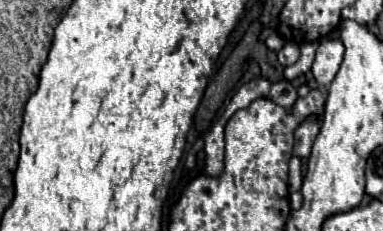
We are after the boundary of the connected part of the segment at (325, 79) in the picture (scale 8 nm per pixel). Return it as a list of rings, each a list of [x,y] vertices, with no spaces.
[[[327,40],[327,42],[319,44],[311,72],[321,90],[325,90],[331,84],[331,80],[335,78],[339,66],[341,66],[341,60],[343,60],[343,44],[341,42]]]

